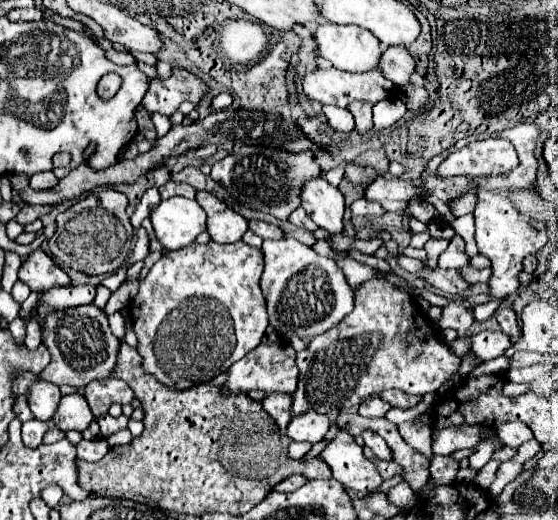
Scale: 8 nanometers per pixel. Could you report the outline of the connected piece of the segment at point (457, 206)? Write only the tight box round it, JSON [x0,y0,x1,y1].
[451,189,478,217]

